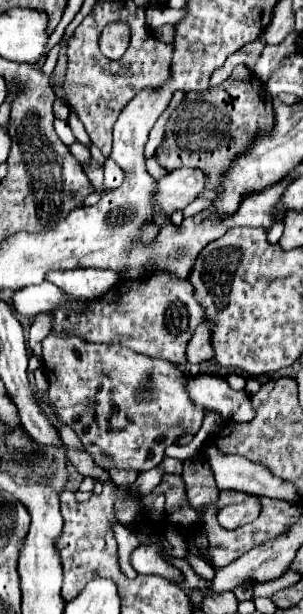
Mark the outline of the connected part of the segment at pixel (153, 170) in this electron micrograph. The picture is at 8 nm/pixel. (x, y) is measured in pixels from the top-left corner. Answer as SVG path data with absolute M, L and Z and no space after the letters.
M155 156L146 160L145 165L148 173L156 180L160 180L169 173L158 164Z

